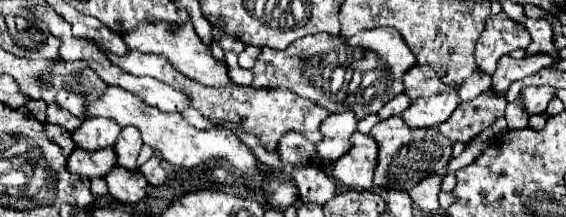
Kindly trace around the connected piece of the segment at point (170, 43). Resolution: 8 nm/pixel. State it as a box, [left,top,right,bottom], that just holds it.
[120,21,232,87]

